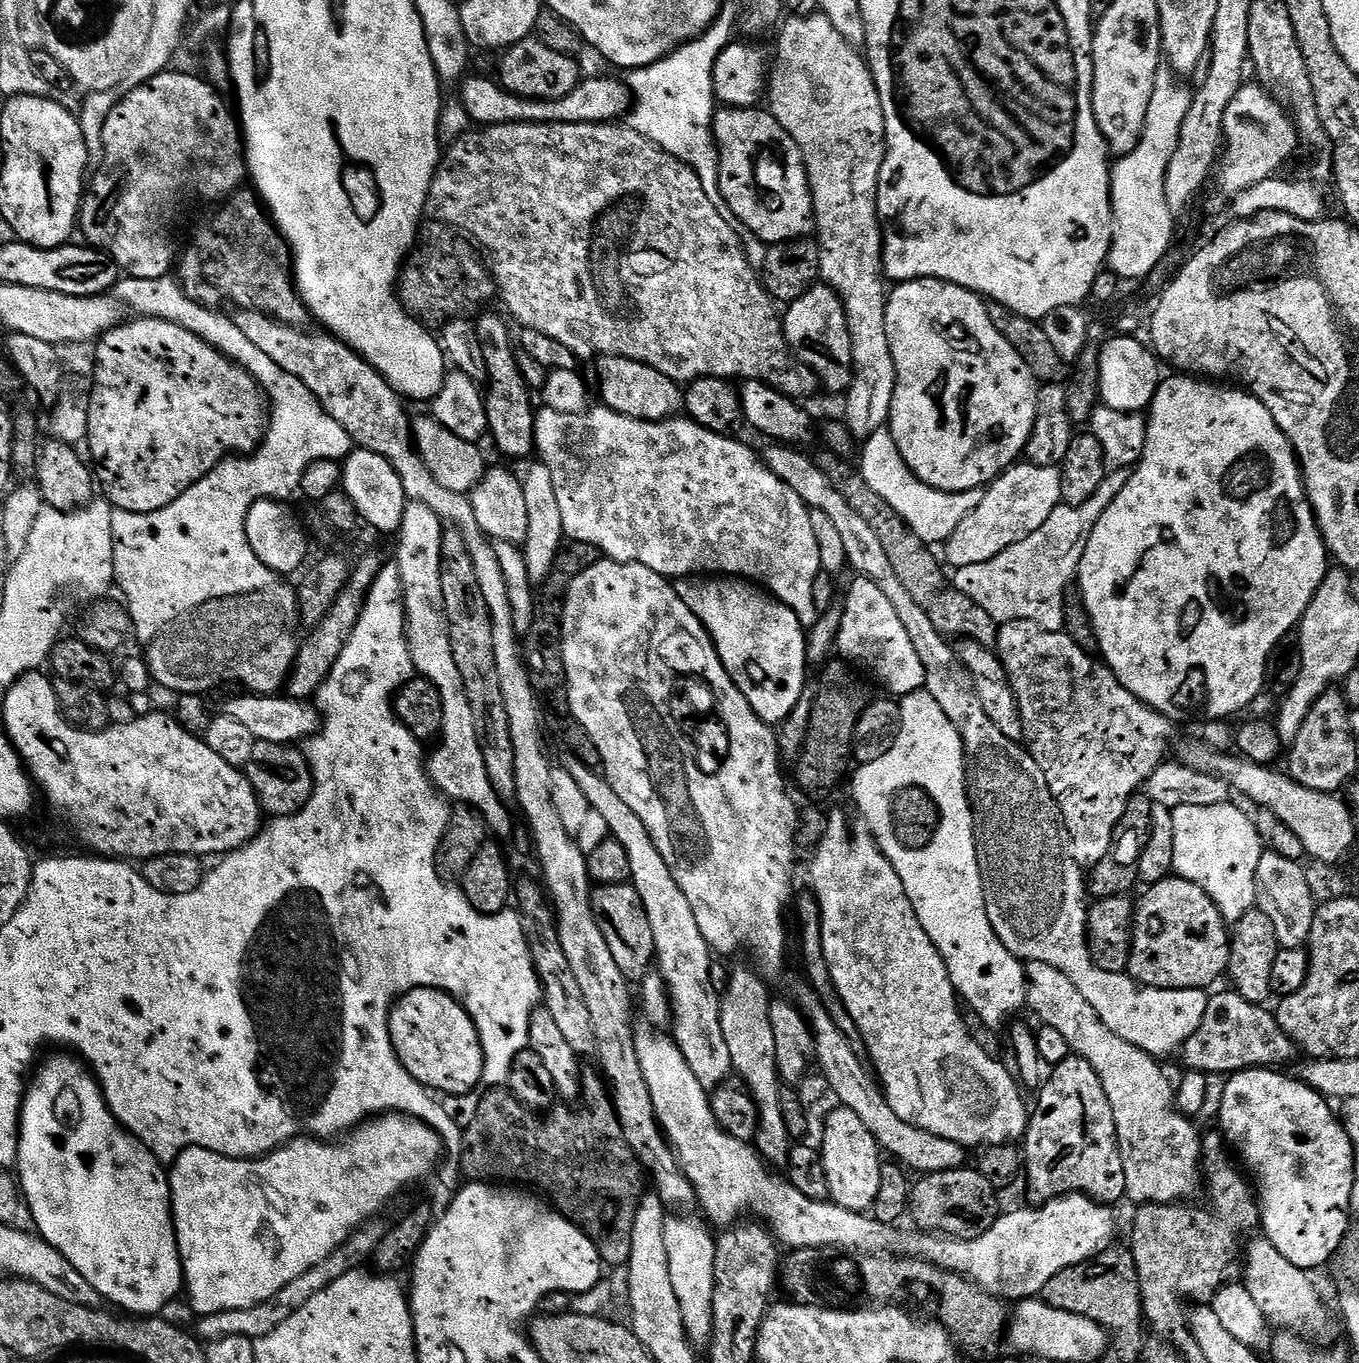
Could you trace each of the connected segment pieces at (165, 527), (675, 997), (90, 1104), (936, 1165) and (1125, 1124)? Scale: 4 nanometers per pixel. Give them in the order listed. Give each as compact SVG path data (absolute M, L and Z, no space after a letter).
M171 275L163 276L156 279L134 279L132 277L121 277L119 283L114 288L115 294L121 296L119 299L125 305L129 304L133 308L135 315L140 318L151 318L153 320L165 320L171 324L182 326L182 330L190 330L190 334L194 334L198 338L205 340L211 348L217 348L221 354L226 358L230 358L240 368L245 368L248 373L256 379L260 389L264 391L264 395L270 405L270 415L268 417L268 431L264 434L264 440L261 441L259 447L251 454L232 454L220 461L216 465L216 469L210 474L206 474L200 479L197 484L190 486L184 493L182 493L177 500L170 502L170 506L166 506L157 512L121 512L119 510L113 511L112 514L112 566L115 587L120 587L122 603L127 608L128 616L131 620L131 631L136 634L141 642L147 642L156 635L160 629L172 620L175 620L177 615L182 612L188 612L191 608L197 608L205 604L210 598L218 596L237 596L238 594L246 594L247 592L257 592L259 588L269 588L274 582L274 573L267 568L254 554L254 550L250 548L247 542L246 532L244 530L244 519L247 517L247 512L250 510L256 500L274 500L287 501L287 496L292 491L296 492L302 482L303 472L311 463L318 462L320 459L334 460L337 462L343 461L344 458L354 448L350 434L346 434L346 430L342 430L342 426L338 426L338 422L334 422L334 418L330 418L330 414L320 404L320 399L317 396L312 396L310 390L306 390L306 386L302 386L302 382L298 382L298 378L294 378L294 374L286 374L286 370L282 370L282 366L278 366L271 361L269 357L258 346L254 346L254 342L246 339L246 334L242 334L242 330L238 330L235 319L231 315L223 316L223 311L208 308L205 304L194 302L194 298L190 298L182 289L179 283Z
M575 758L569 761L567 770L582 788L586 802L590 802L590 806L602 814L609 837L618 841L630 858L630 883L642 898L642 906L650 920L656 947L654 964L668 990L671 1035L682 1050L690 1070L694 1070L694 1078L702 1082L705 1090L711 1090L729 1079L732 1072L730 1050L726 1047L726 1038L722 1038L721 993L712 985L713 953L706 938L702 938L702 930L698 930L698 922L694 922L694 910L690 910L690 902L686 902L682 886L674 882L674 874L670 874L670 866L666 866L662 854L658 854L658 846L654 846L650 830L642 826L642 818L638 818L638 814L634 814L634 810L630 810L630 806L626 806L618 794L614 794L608 781L595 767Z
M64 1055L68 1056L52 1056L44 1065L41 1063L35 1069L36 1077L34 1072L20 1106L18 1154L14 1168L18 1173L18 1183L27 1211L30 1216L32 1212L32 1220L37 1228L35 1231L40 1239L54 1246L54 1250L58 1250L58 1254L62 1254L66 1262L70 1262L70 1266L74 1266L74 1270L78 1270L78 1274L82 1274L82 1278L86 1278L86 1282L90 1282L90 1286L94 1286L94 1290L98 1290L98 1294L102 1294L109 1305L117 1304L112 1306L140 1318L163 1313L160 1311L163 1310L164 1304L170 1303L179 1292L181 1295L185 1287L184 1267L180 1261L180 1251L176 1245L176 1227L172 1221L172 1185L169 1173L162 1161L137 1136L131 1136L114 1118L91 1071L75 1055Z
M810 986L803 987L797 990L794 1000L800 1011L804 1013L804 1019L807 1020L814 1037L814 1060L818 1065L818 1071L826 1078L829 1093L840 1099L837 1100L839 1107L854 1110L854 1114L862 1118L866 1130L874 1134L881 1149L887 1155L889 1152L892 1155L889 1157L893 1161L899 1162L913 1173L916 1171L916 1174L927 1174L965 1167L966 1149L963 1144L952 1142L950 1138L938 1138L938 1134L930 1134L930 1130L910 1126L910 1122L902 1122L902 1118L894 1114L894 1110L884 1097L884 1089L870 1075L865 1061L852 1049L852 1041L846 1038L842 1030L838 1030L834 1018L830 1018L826 1006L818 998L816 991Z
M1027 962L1025 970L1024 970L1024 977L1028 980L1028 998L1026 1001L1027 1007L1030 1009L1032 1007L1032 1012L1034 1015L1037 1016L1039 1023L1041 1025L1044 1025L1046 1027L1054 1027L1054 1029L1058 1030L1060 1034L1062 1034L1062 1038L1065 1039L1065 1042L1067 1044L1067 1047L1071 1049L1073 1053L1077 1056L1081 1056L1083 1060L1086 1062L1090 1062L1090 1066L1094 1070L1094 1074L1098 1074L1098 1078L1102 1082L1102 1090L1106 1090L1106 1098L1110 1098L1110 1110L1114 1110L1114 1126L1116 1127L1116 1137L1118 1138L1118 1146L1120 1147L1120 1157L1122 1158L1122 1170L1126 1170L1126 1196L1127 1199L1130 1201L1133 1200L1133 1205L1139 1206L1142 1204L1178 1204L1181 1202L1188 1202L1193 1199L1192 1195L1196 1192L1196 1187L1201 1187L1202 1184L1202 1136L1201 1133L1198 1131L1196 1133L1196 1128L1191 1119L1189 1117L1183 1116L1182 1113L1180 1113L1179 1108L1176 1107L1174 1103L1174 1084L1173 1081L1168 1081L1168 1076L1166 1073L1163 1072L1162 1069L1159 1068L1157 1057L1151 1056L1149 1052L1144 1052L1141 1048L1138 1046L1134 1046L1130 1042L1126 1042L1126 1038L1118 1038L1118 1034L1114 1034L1114 1030L1110 1030L1110 1026L1106 1026L1102 1022L1102 1018L1098 1018L1098 1014L1094 1014L1094 1006L1090 1006L1090 1002L1086 1002L1086 998L1082 998L1082 994L1080 991L1078 991L1078 986L1074 986L1074 982L1070 982L1070 978L1066 978L1066 974L1062 974L1062 970L1054 970L1050 966L1046 966L1045 964L1039 964L1038 962Z

